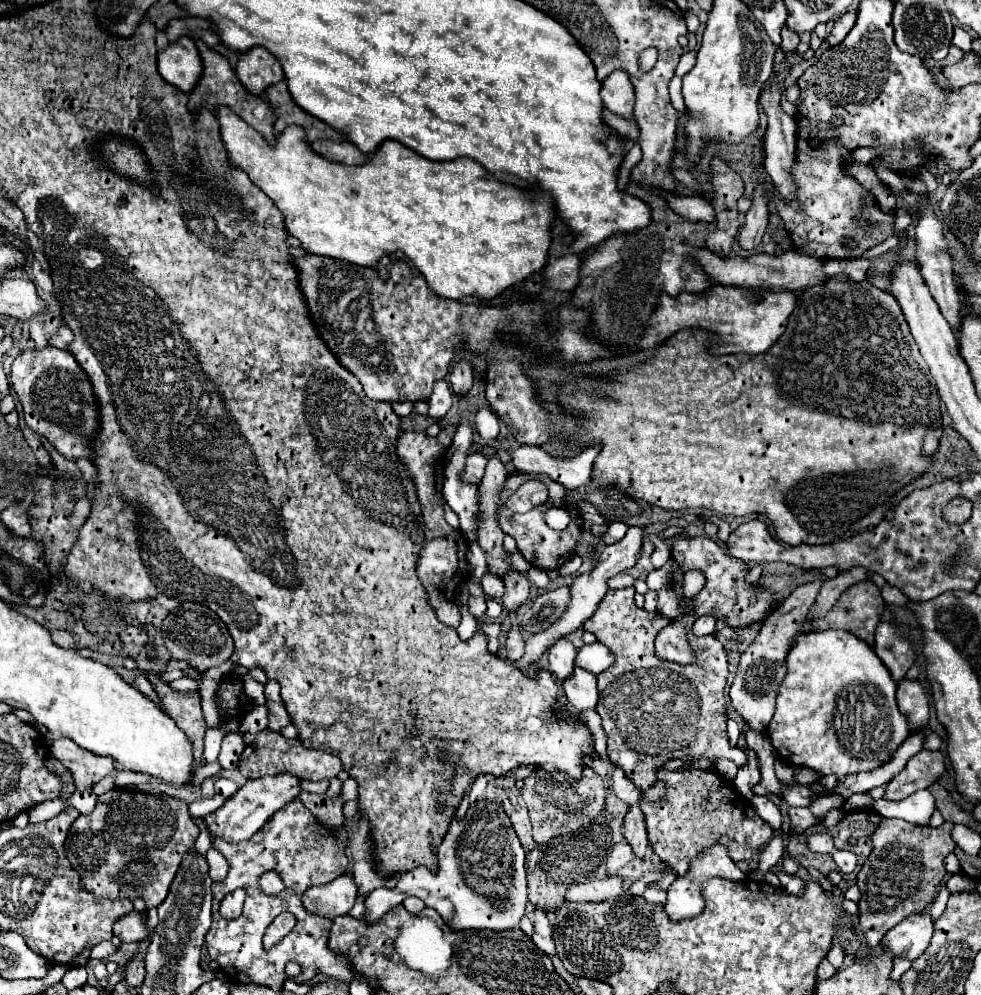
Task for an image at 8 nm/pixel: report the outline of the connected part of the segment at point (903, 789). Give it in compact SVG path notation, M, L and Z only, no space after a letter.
M922 750L916 756L912 756L906 764L906 768L894 776L886 784L884 798L886 800L904 800L916 790L928 788L930 784L938 782L938 778L946 772L944 756L940 750Z

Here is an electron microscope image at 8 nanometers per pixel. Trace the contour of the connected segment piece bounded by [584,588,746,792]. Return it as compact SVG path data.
M634 588L608 590L602 602L598 604L594 616L590 616L584 624L584 630L594 632L598 642L608 646L616 656L614 664L598 674L598 714L602 716L602 728L608 736L608 758L614 766L622 768L630 774L634 786L638 790L648 790L656 782L656 772L664 766L668 758L684 758L689 744L689 756L695 758L725 758L736 762L738 767L746 762L746 754L738 746L730 746L726 734L726 700L724 686L728 678L728 658L726 650L718 642L714 634L708 636L692 636L688 640L696 650L696 660L688 666L680 666L674 662L664 662L654 656L654 638L662 628L670 624L670 620L658 612L646 612L634 604Z

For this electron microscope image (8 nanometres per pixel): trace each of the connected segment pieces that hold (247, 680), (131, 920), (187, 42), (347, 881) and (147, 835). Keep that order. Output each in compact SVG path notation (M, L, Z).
M250 670L244 674L244 690L250 698L254 698L258 704L266 704L266 696L264 696L264 686L260 682L256 682L252 676L250 676Z
M132 910L130 914L124 914L116 920L116 924L113 926L113 934L118 936L122 942L140 942L148 934L146 920L148 920L148 916L144 912Z
M182 36L178 38L178 44L168 44L160 50L158 72L168 84L174 84L188 94L202 72L202 62L194 42L188 36Z
M344 874L332 880L326 886L314 886L304 894L304 906L312 914L320 914L326 918L336 918L342 914L348 914L348 910L354 906L358 892L352 876Z
M158 780L136 784L132 788L114 788L98 798L98 806L92 814L80 816L66 838L66 856L72 862L74 870L82 876L82 886L96 896L104 898L144 898L148 908L158 906L170 888L170 882L176 876L176 870L182 862L182 856L192 850L200 828L194 824L188 814L188 804L176 796L174 788Z

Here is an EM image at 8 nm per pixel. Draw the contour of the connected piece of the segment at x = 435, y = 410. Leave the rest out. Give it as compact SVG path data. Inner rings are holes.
M438 380L438 382L434 384L434 392L432 392L432 396L430 396L430 410L428 410L428 414L430 414L432 418L440 420L440 418L446 416L446 412L450 410L450 406L452 406L450 388L448 388L446 380Z

